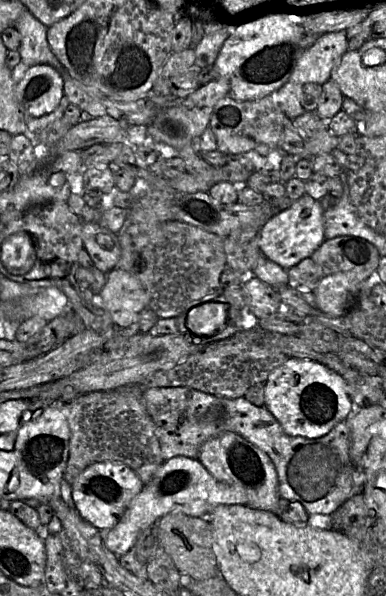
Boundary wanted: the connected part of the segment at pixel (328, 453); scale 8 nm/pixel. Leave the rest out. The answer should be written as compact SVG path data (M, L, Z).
M180 386L180 387L163 387L163 388L145 389L143 393L143 399L144 399L144 403L146 406L146 410L154 423L155 435L158 440L161 455L164 461L170 460L171 458L174 458L174 457L187 457L191 459L197 459L199 452L200 452L200 448L206 441L212 438L215 438L223 433L232 432L232 433L235 433L241 436L242 438L250 442L252 445L257 447L265 455L267 455L276 473L277 488L278 488L279 496L283 499L300 503L308 514L332 515L343 502L353 497L354 495L362 492L362 489L365 483L365 476L364 476L361 465L354 466L350 459L351 441L350 441L350 431L349 431L347 420L342 421L339 424L337 424L325 436L322 436L317 439L307 439L304 437L290 437L286 435L283 432L280 425L278 424L278 422L263 406L262 407L253 406L245 399L245 397L240 397L236 399L221 398L221 397L213 396L213 395L189 388L189 387Z

